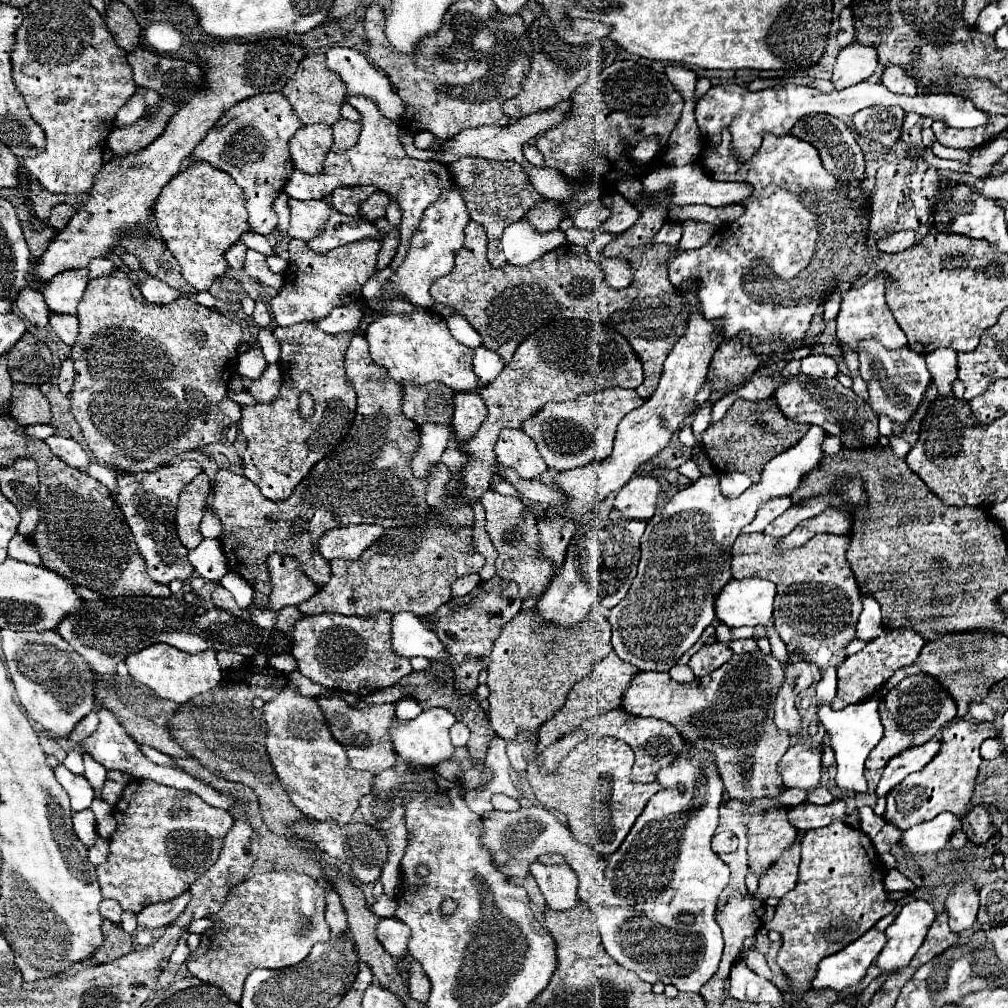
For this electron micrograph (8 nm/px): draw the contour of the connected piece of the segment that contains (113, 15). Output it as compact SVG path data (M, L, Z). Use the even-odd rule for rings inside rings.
M111 1L107 5L107 13L105 13L105 21L107 27L115 39L115 43L125 49L125 51L133 51L139 45L139 25L133 17L133 13L129 11L129 7L121 1Z

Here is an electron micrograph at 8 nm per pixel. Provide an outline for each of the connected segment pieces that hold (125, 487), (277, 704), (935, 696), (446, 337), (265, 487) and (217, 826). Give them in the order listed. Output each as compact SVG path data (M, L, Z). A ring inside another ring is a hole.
M179 461L171 465L163 465L155 471L143 473L117 473L117 491L113 501L121 507L127 525L135 537L139 553L147 563L147 573L157 583L171 583L173 579L187 581L194 568L187 561L187 549L177 537L175 531L175 515L177 515L177 499L187 483L193 481L201 473L201 465L197 461Z
M291 683L285 685L279 695L263 707L263 717L271 723L265 749L285 793L303 815L315 821L335 819L337 823L345 823L359 807L359 799L371 791L375 773L349 767L349 757L331 735L317 699L319 697L303 697Z
M915 673L915 675L907 675L897 687L893 687L879 701L879 713L881 713L879 717L885 727L885 733L883 733L881 743L869 753L865 761L865 767L869 771L883 769L891 757L899 755L899 751L905 751L907 747L923 745L931 741L939 733L941 727L947 727L947 723L955 719L957 707L949 691L943 689L937 679L925 673Z
M415 309L411 315L377 317L373 323L369 323L365 339L369 341L373 361L385 367L397 383L413 381L423 385L441 381L453 391L473 391L479 387L471 363L473 349L459 343L447 329L443 315L431 309Z
M305 321L293 327L275 327L275 337L281 341L279 367L283 385L271 403L245 407L241 417L241 431L247 437L243 475L259 485L269 501L285 501L315 463L341 443L353 423L355 391L343 365L351 335L329 335ZM303 391L309 391L315 399L315 413L309 419L299 417L297 411L299 393Z
M129 781L113 817L117 829L109 839L107 861L95 867L97 881L103 899L115 899L133 913L187 891L217 861L223 835L233 823L229 811L207 805L199 795L151 781Z

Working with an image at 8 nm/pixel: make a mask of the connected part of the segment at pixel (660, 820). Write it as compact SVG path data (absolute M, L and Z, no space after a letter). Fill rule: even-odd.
M685 739L685 747L683 747L683 753L673 761L673 765L669 767L663 767L659 773L657 773L657 783L663 787L661 791L657 791L645 805L643 813L637 817L633 829L629 831L629 835L625 837L625 841L621 843L621 847L609 855L609 857L601 857L591 845L585 845L581 841L577 841L569 827L561 825L559 819L547 811L545 807L521 807L519 811L489 811L485 813L481 819L483 819L483 833L481 833L481 843L487 851L491 851L493 855L493 863L499 871L503 871L503 875L511 877L511 879L525 879L529 875L529 865L539 857L539 855L545 855L545 853L559 853L567 859L567 863L573 867L573 871L577 873L579 877L579 887L577 887L577 895L579 899L583 899L585 903L589 903L589 907L593 909L595 917L597 917L597 927L601 931L601 937L603 937L603 943L605 943L605 949L607 953L623 967L635 971L643 981L647 983L663 983L663 985L675 985L679 991L693 991L697 993L711 977L713 973L717 971L717 965L721 961L721 953L723 953L723 939L721 939L721 927L717 925L715 921L715 909L717 909L717 899L721 895L721 891L725 889L727 881L729 881L729 867L719 859L717 853L713 853L711 849L711 839L713 839L713 833L715 833L715 827L717 827L717 819L719 819L719 805L721 805L721 797L723 797L723 781L719 777L719 771L717 771L717 765L715 765L715 759L709 751L693 745L691 741Z

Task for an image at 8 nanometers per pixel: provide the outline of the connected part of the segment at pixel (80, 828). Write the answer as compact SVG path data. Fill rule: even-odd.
M91 809L73 813L73 831L83 841L83 845L91 847L97 841L97 829L95 829L95 815Z

